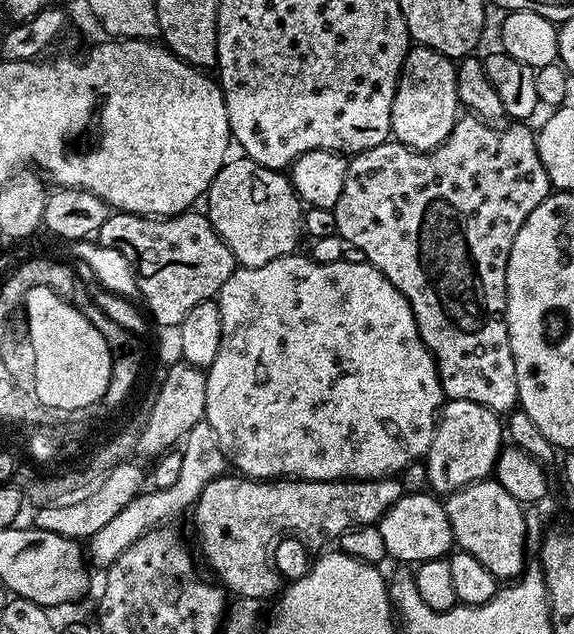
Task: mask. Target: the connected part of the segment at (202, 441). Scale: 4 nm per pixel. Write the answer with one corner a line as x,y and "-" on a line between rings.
206,422
195,424
188,431
182,441
182,451
184,453
182,471
179,472
174,486
141,491
130,503
122,506
122,510
118,510
118,514
114,514
114,518
110,518
110,522
106,522
106,526
102,526
102,530
98,530
98,534
90,537
90,545
92,544
90,560
93,565
95,565
94,563
101,564
101,566
113,564
148,529
167,521
164,520
167,516
172,516
175,512
182,511
183,508
188,507
189,509
195,505
196,499
202,494
206,485
214,478
225,475
226,469
229,467
228,458
220,449
218,434
214,434
214,430

